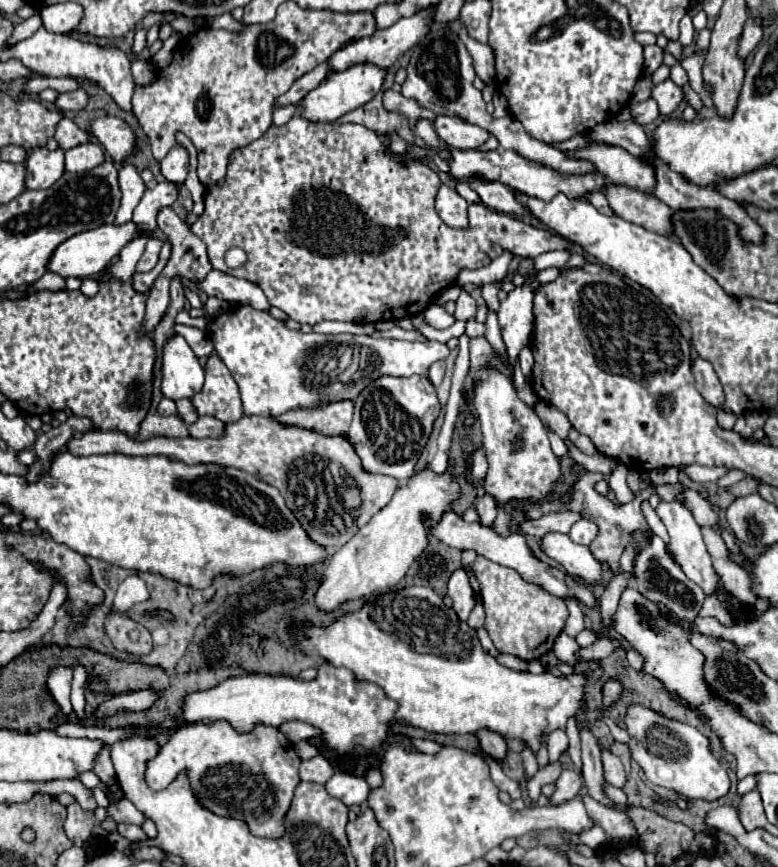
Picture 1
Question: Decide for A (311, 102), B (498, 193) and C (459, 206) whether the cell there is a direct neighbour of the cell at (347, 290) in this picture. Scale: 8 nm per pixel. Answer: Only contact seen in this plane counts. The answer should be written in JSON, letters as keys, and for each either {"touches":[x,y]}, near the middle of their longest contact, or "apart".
{"A":{"touches":[315,122]},"B":{"touches":[500,212]},"C":{"touches":[443,220]}}

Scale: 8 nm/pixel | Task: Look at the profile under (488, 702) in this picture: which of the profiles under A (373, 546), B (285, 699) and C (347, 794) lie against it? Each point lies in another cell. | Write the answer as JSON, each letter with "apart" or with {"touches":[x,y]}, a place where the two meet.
{"A":{"touches":[381,593]},"B":{"touches":[367,682]},"C":"apart"}

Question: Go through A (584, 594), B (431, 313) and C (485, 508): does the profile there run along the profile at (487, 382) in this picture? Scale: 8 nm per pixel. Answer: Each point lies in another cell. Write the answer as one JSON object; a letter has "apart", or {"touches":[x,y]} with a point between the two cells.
{"A":{"touches":[500,535]},"B":"apart","C":{"touches":[489,495]}}

